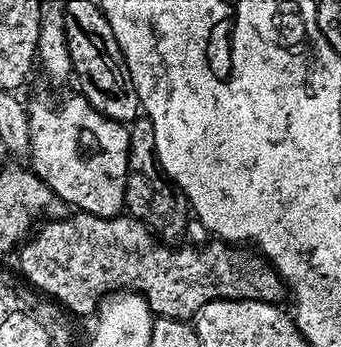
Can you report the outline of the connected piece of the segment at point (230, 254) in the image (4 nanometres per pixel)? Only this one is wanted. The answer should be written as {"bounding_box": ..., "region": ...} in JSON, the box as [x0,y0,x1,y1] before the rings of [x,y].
{"bounding_box":[18,211,285,319],"region":[[[78,211],[70,214],[72,217],[66,217],[66,215],[60,216],[58,219],[50,220],[47,226],[40,231],[36,232],[34,236],[30,238],[18,250],[19,253],[19,265],[23,268],[23,273],[36,285],[39,289],[44,289],[51,297],[56,297],[61,304],[67,309],[72,309],[75,313],[90,313],[96,312],[97,306],[100,301],[109,293],[115,293],[119,290],[131,290],[135,293],[141,294],[145,300],[148,301],[148,305],[155,315],[161,317],[173,317],[176,319],[191,319],[195,314],[199,312],[200,307],[207,301],[214,301],[216,298],[226,299],[229,301],[269,301],[272,303],[282,302],[284,293],[285,297],[285,281],[284,278],[279,276],[279,273],[273,268],[266,260],[260,259],[258,256],[246,257],[242,253],[242,248],[232,247],[230,244],[224,243],[218,239],[212,240],[212,245],[200,255],[195,249],[175,249],[179,247],[172,247],[170,244],[164,243],[156,234],[152,233],[147,226],[142,225],[140,221],[136,221],[134,217],[130,215],[120,215],[118,217],[98,217],[92,213],[80,213]]]}

